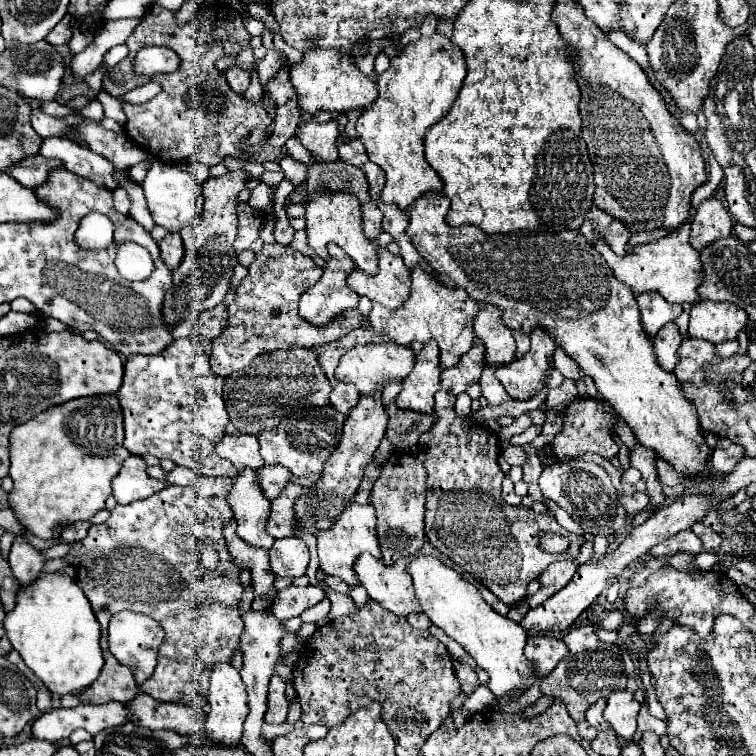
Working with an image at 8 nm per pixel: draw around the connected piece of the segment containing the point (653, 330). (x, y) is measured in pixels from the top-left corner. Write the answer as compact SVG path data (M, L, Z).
M658 292L638 293L636 295L638 309L640 309L640 321L650 339L662 329L668 321L674 321L682 313L682 305L672 305Z

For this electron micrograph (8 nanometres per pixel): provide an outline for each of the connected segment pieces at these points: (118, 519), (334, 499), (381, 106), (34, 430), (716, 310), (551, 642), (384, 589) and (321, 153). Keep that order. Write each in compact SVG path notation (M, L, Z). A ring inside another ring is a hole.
M198 477L196 483L190 487L168 485L162 491L154 493L152 497L146 497L128 505L116 505L110 511L110 519L106 523L92 525L86 539L72 543L64 559L68 561L68 565L76 569L76 583L88 597L94 609L94 615L100 623L100 645L106 659L106 665L100 677L88 689L80 693L80 701L108 703L114 699L114 701L126 703L140 693L148 693L156 701L164 701L164 703L184 701L186 705L192 705L200 697L207 697L209 686L208 683L202 682L208 681L209 671L214 663L232 659L240 643L240 633L244 629L244 623L238 613L240 595L244 591L240 585L240 569L232 563L226 549L226 541L222 537L222 527L232 517L232 509L226 501L230 489L232 489L232 479L228 477ZM122 609L148 615L156 619L166 631L164 643L160 645L160 651L158 651L158 665L152 677L142 685L136 685L133 674L126 671L126 667L122 667L114 659L114 655L107 650L110 617Z
M380 393L372 397L362 395L358 405L350 409L344 423L342 439L338 447L334 449L334 453L330 455L330 459L324 463L324 469L320 473L322 477L310 487L310 491L304 497L298 497L294 501L294 511L296 511L294 517L298 521L296 527L302 533L316 535L318 529L326 529L332 521L336 521L336 517L340 517L340 513L344 511L344 505L348 505L348 501L354 499L364 475L364 467L374 459L374 451L378 449L386 433L386 423L388 423L388 415L384 411Z
M444 35L420 37L418 41L408 43L390 59L390 67L378 75L380 95L372 107L358 117L356 131L368 157L384 169L384 203L396 203L402 211L408 211L420 195L432 189L442 191L442 179L424 157L424 133L448 113L464 77L464 53Z
M116 395L104 397L82 397L66 401L52 409L42 411L10 435L10 471L14 489L8 493L8 505L16 519L28 527L28 531L44 541L60 537L62 529L76 523L88 521L96 511L104 509L106 497L112 493L110 481L122 469L124 459L130 455L124 449L124 427L122 411Z
M700 301L690 311L690 337L710 341L714 345L722 341L732 341L748 325L748 315L744 309L732 303Z
M530 635L528 645L524 649L526 657L536 665L536 669L542 677L552 673L552 669L566 655L566 651L568 649L566 649L564 641L556 639L552 635Z
M364 553L356 561L356 573L362 587L372 599L376 599L384 609L392 611L394 615L406 617L410 613L422 611L420 601L416 601L412 577L408 573L408 565L414 559L416 557L404 557L404 561L384 565L384 561Z
M300 123L294 137L314 155L318 161L336 161L338 159L338 149L336 149L336 139L338 139L338 129L336 123Z

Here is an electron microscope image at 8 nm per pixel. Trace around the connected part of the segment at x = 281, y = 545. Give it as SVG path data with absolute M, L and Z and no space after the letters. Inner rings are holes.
M300 537L276 539L270 549L270 571L276 577L300 577L304 575L310 561L306 543Z

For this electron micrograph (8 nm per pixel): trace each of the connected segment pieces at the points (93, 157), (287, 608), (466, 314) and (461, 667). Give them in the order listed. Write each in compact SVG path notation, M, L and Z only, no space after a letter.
M46 137L40 153L50 159L52 157L62 159L68 171L80 177L86 177L100 187L106 187L106 189L120 187L116 169L108 159L92 153L88 147L82 147L66 137Z
M290 585L284 591L278 591L272 603L272 613L284 619L298 617L304 609L316 605L320 599L324 599L324 589L320 585L308 585L308 587L296 587Z
M416 267L412 271L410 299L392 313L382 305L374 305L370 313L370 321L372 321L372 329L390 343L410 345L414 341L428 343L430 339L434 339L440 347L440 367L448 369L454 367L460 361L460 357L468 353L468 349L472 347L474 343L472 319L476 317L476 313L478 313L478 303L464 289L444 287L422 267Z
M456 661L456 663L454 663L454 671L456 671L456 677L458 677L458 681L460 681L460 691L462 691L464 695L472 695L472 693L476 691L476 687L480 685L474 669L468 667L468 665L464 665L464 663L458 663L458 661Z

